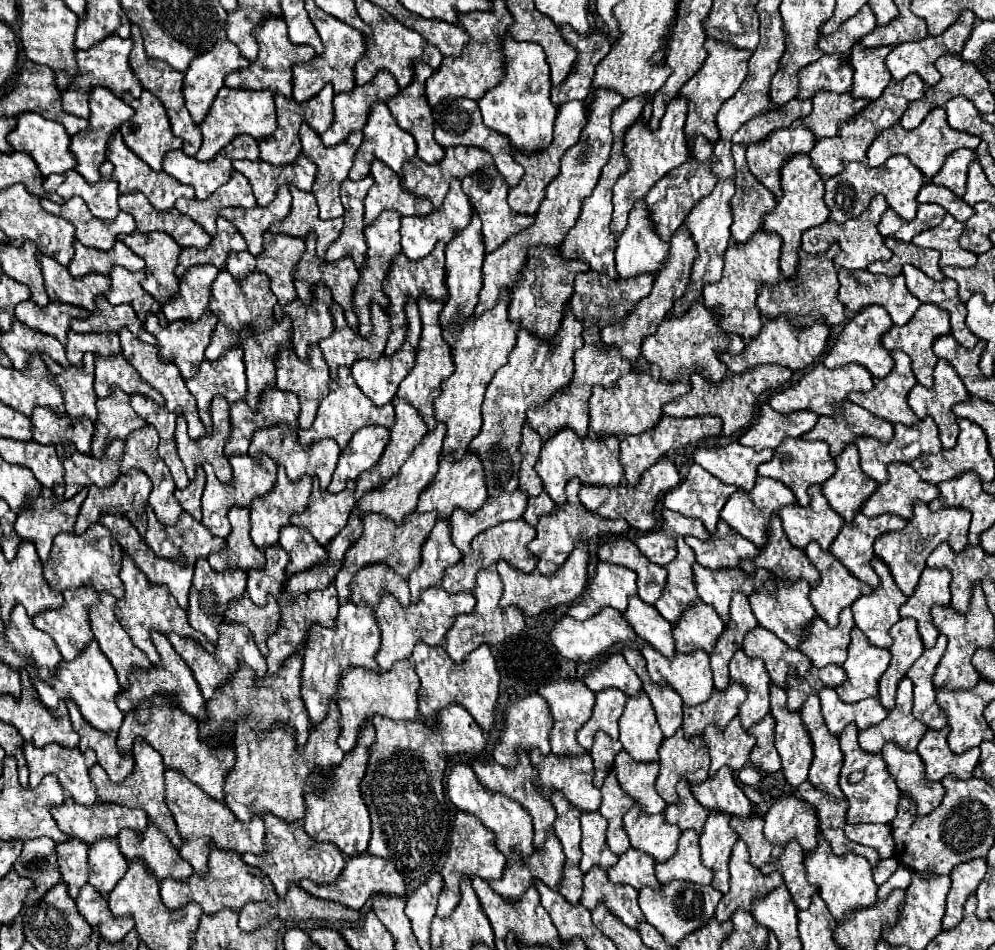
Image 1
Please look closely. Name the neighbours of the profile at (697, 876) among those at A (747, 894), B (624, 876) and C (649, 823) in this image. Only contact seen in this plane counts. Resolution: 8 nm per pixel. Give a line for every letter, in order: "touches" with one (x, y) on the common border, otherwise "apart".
A: apart
B: touches (655, 875)
C: touches (675, 850)

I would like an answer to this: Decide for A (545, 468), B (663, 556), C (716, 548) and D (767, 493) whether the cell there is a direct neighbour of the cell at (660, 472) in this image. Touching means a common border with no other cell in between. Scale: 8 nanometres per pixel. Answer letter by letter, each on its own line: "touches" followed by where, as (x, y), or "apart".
A: touches (603, 485)
B: touches (654, 527)
C: apart
D: apart

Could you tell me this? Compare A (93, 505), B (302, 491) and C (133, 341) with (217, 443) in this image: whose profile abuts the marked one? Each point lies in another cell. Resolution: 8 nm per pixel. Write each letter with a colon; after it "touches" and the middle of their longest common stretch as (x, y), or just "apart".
A: apart
B: apart
C: touches (187, 430)

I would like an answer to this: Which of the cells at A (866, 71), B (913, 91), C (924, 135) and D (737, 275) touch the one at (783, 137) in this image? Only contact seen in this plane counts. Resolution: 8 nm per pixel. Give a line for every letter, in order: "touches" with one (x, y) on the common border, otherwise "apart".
A: apart
B: touches (813, 146)
C: apart
D: apart

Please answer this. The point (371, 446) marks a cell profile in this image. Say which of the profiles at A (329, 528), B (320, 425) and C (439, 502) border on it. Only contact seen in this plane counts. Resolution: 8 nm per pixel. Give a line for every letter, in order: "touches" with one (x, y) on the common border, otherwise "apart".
A: touches (342, 489)
B: touches (361, 428)
C: apart

